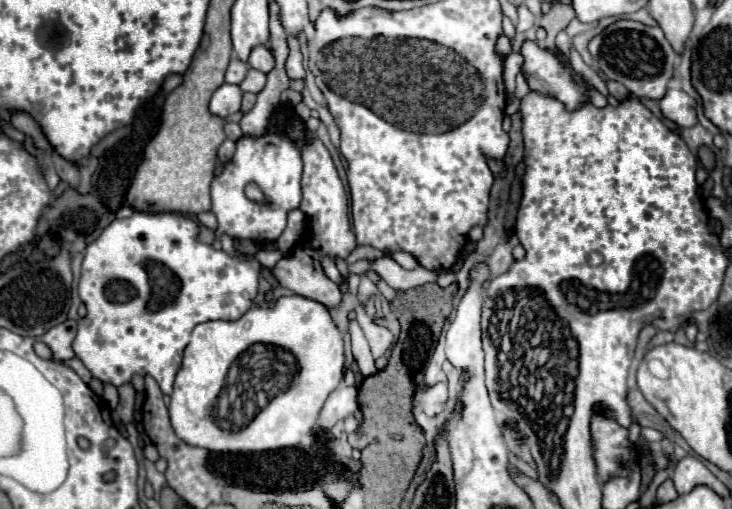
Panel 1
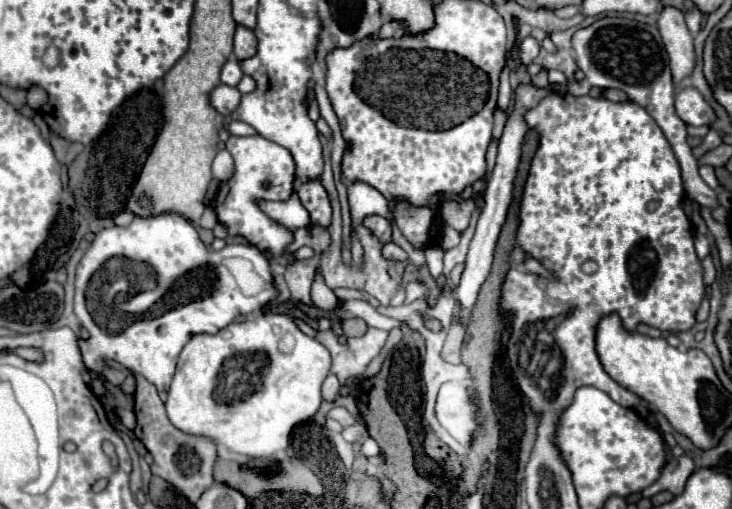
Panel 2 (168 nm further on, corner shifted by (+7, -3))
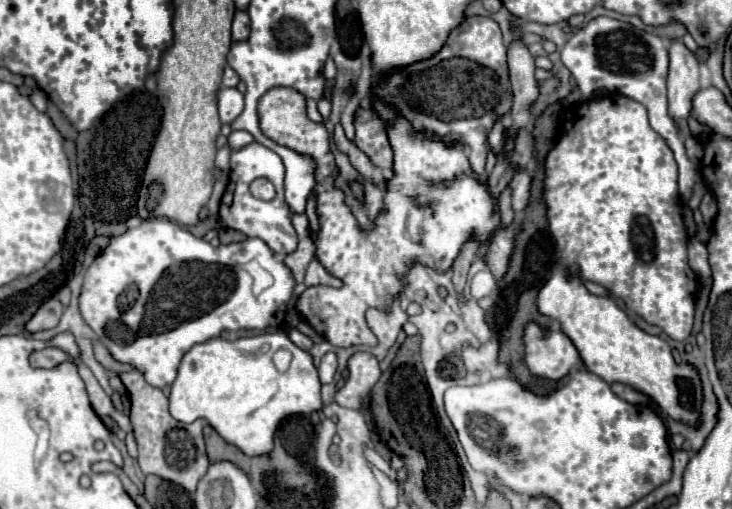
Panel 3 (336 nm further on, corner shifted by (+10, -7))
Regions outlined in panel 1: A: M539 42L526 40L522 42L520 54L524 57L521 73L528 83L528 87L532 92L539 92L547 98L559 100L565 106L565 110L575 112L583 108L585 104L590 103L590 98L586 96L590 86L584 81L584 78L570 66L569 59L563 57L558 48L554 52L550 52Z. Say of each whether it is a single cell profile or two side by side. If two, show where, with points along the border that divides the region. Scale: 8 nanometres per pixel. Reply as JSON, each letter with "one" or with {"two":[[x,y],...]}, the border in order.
{"A":"one"}

